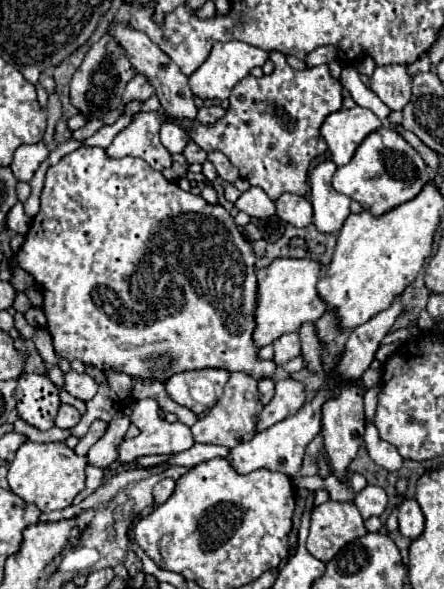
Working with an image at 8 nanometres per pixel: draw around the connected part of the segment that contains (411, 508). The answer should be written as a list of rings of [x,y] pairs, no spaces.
[[[405,500],[399,508],[399,532],[409,538],[417,540],[425,530],[425,516],[415,500]]]

